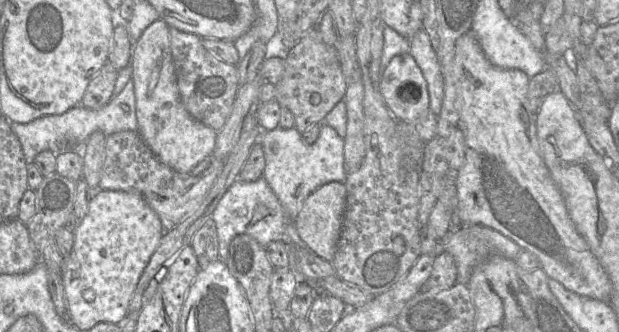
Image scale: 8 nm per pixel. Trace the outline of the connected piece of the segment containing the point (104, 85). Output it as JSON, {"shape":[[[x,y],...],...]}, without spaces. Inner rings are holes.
{"shape":[[[106,62],[89,83],[80,104],[91,110],[105,106],[112,99],[117,76],[118,71]]]}

